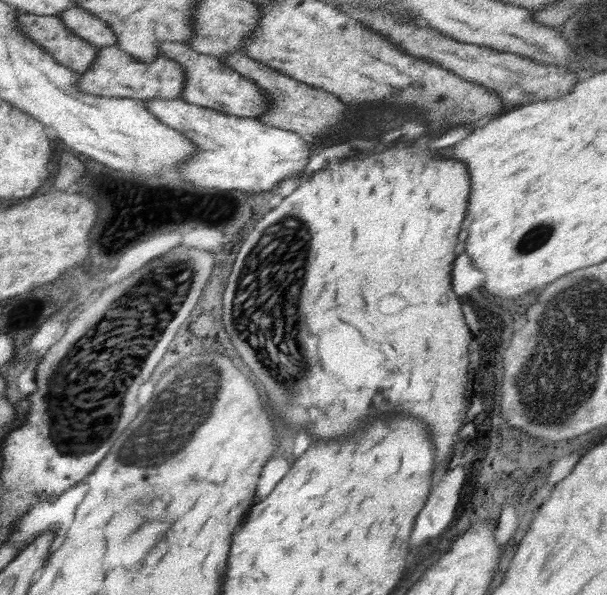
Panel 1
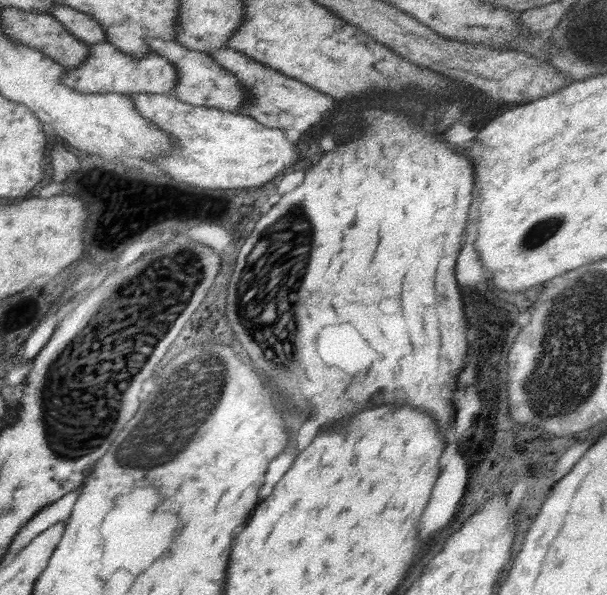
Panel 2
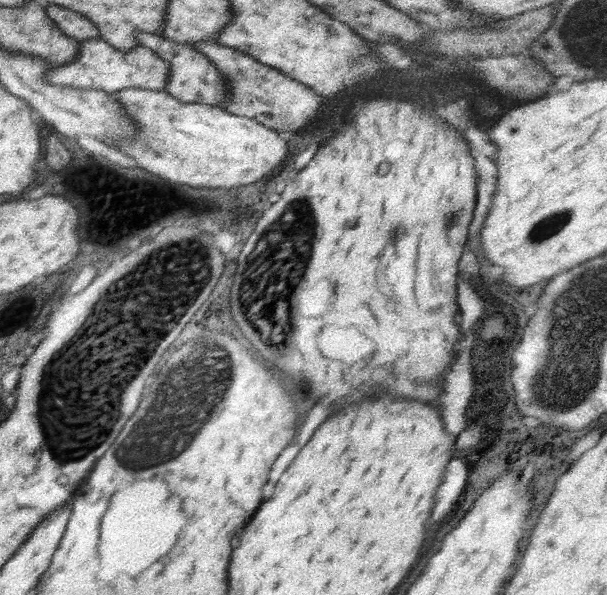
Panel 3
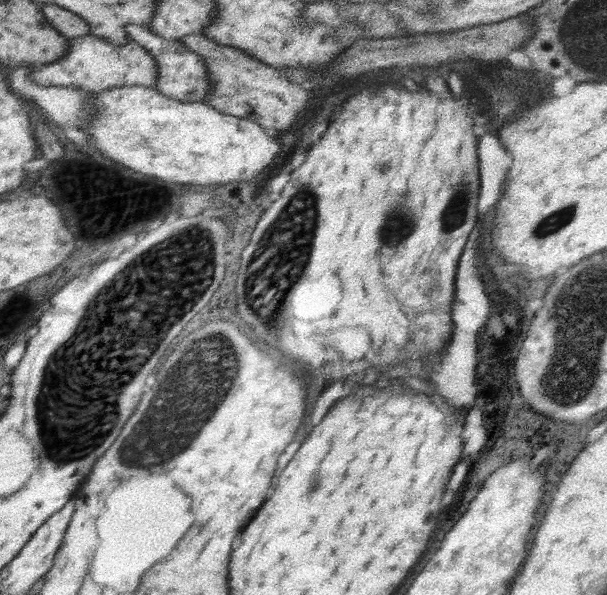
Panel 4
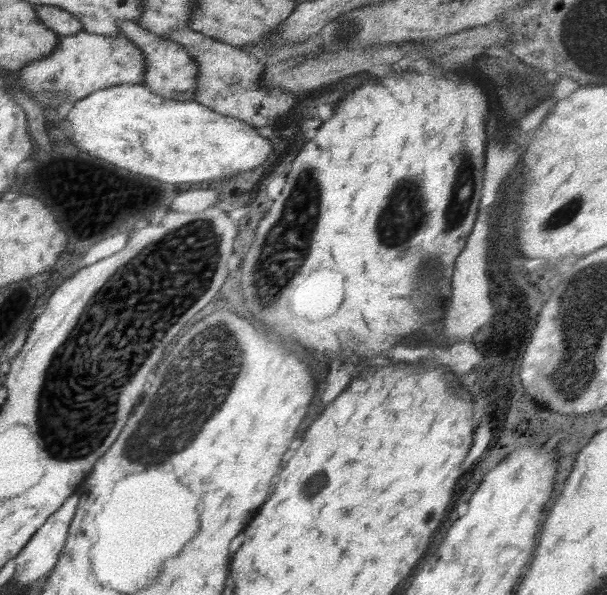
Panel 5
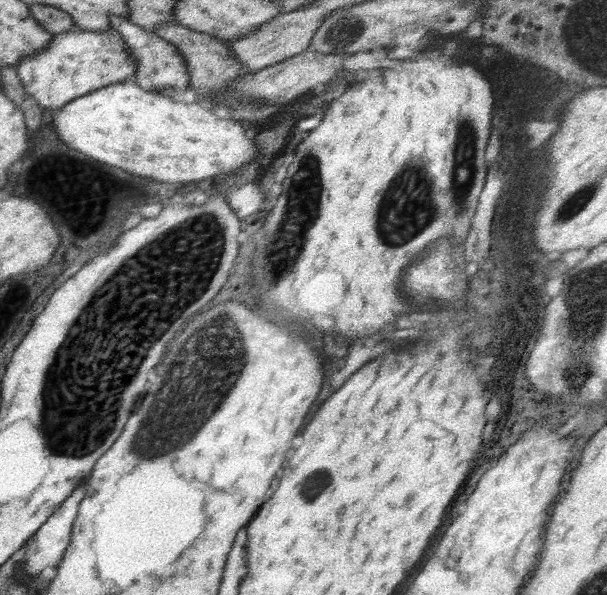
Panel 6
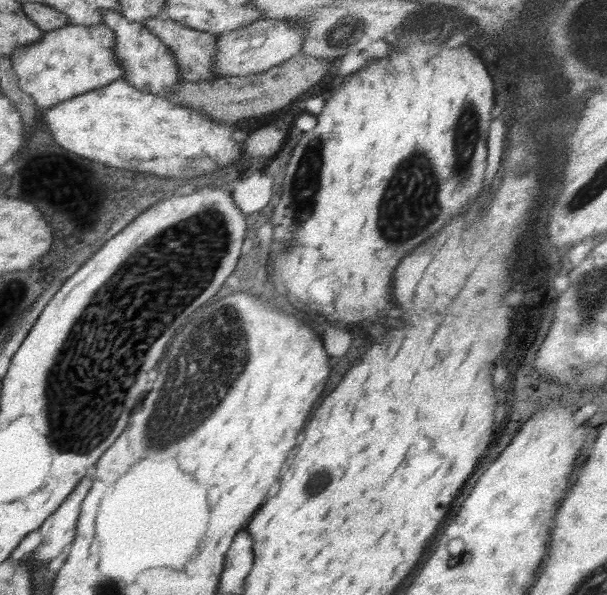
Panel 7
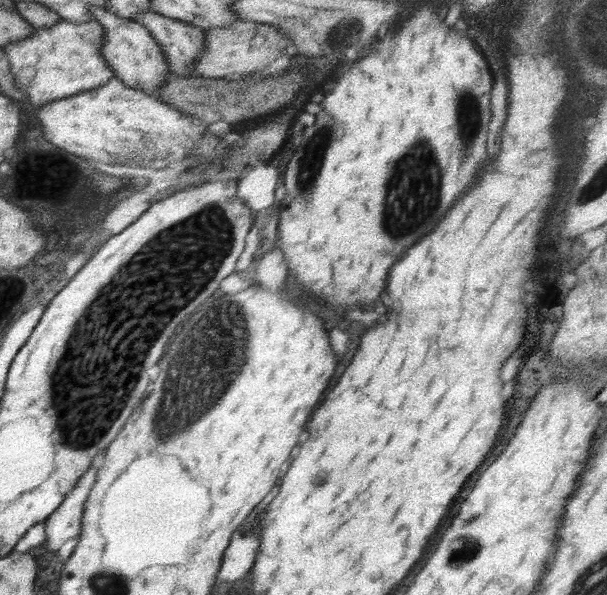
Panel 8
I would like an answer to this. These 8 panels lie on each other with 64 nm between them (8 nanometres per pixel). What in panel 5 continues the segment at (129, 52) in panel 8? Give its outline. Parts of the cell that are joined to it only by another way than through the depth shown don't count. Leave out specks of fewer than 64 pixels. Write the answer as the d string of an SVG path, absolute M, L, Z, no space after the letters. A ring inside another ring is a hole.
M118 21L117 27L120 34L133 42L144 55L146 71L143 74L141 84L150 92L162 95L170 99L179 92L186 92L185 97L190 99L197 89L198 63L176 42L166 39L142 28L137 22Z

